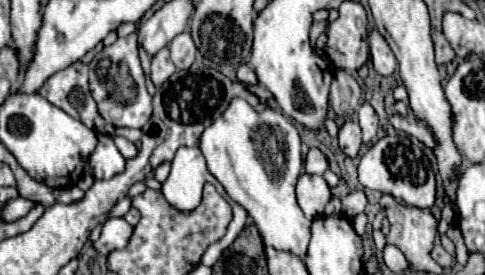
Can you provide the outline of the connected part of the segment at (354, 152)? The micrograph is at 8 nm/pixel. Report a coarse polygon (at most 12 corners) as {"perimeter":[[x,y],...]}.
{"perimeter":[[348,119],[338,133],[340,149],[350,159],[358,157],[360,125]]}

